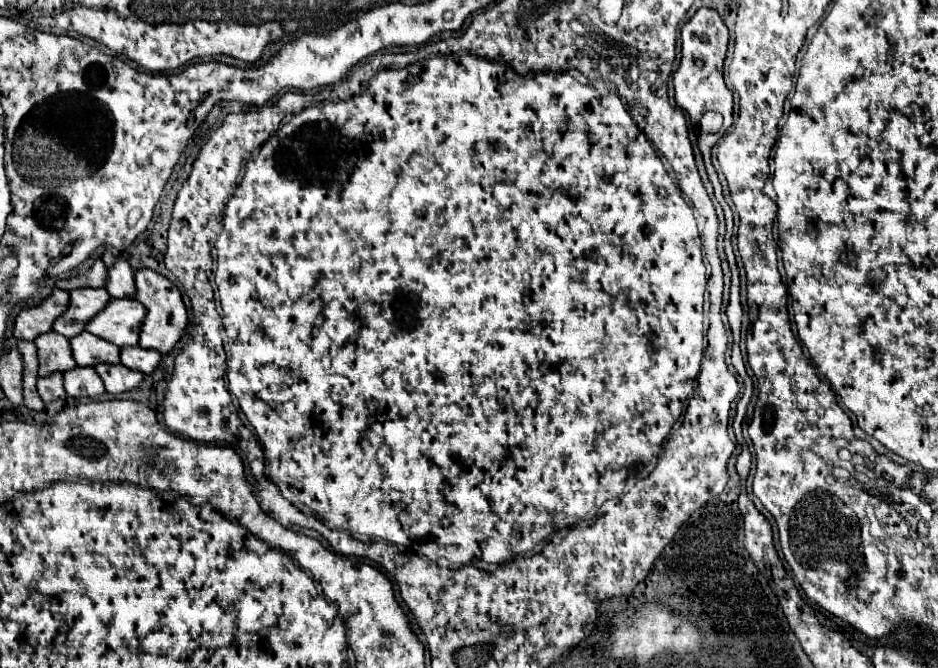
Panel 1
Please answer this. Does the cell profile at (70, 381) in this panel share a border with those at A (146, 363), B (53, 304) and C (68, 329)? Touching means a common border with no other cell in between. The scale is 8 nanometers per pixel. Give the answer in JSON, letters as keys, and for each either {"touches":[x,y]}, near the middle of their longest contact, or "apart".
{"A":"apart","B":"apart","C":"apart"}

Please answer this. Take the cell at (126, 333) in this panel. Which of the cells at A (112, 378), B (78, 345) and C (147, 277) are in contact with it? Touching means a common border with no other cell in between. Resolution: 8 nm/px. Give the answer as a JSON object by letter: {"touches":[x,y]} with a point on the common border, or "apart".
{"A":"apart","B":{"touches":[102,338]},"C":{"touches":[143,319]}}

